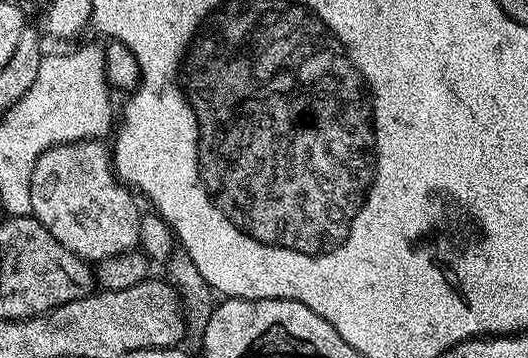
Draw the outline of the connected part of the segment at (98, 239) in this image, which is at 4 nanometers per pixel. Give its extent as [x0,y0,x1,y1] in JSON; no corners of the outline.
[31,140,141,264]

